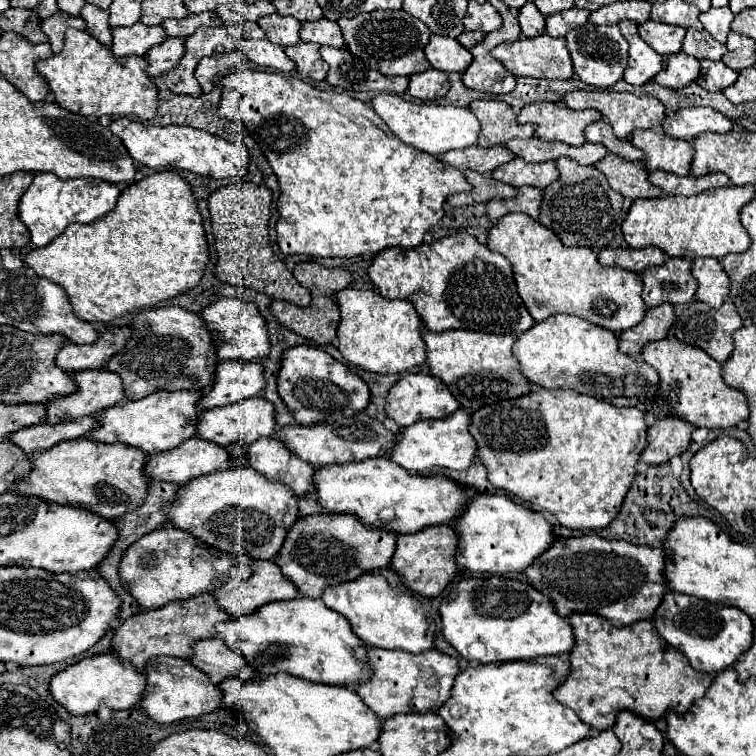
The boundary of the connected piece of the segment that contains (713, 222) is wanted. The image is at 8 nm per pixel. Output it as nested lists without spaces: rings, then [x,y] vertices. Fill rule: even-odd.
[[[727,186],[701,192],[699,196],[665,196],[651,200],[635,200],[621,230],[631,248],[657,246],[669,258],[695,260],[701,256],[723,260],[727,254],[745,252],[751,244],[747,230],[739,222],[739,210],[751,202],[755,188]]]

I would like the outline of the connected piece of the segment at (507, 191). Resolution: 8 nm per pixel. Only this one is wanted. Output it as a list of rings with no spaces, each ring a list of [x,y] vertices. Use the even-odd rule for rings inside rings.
[[[465,170],[465,178],[469,184],[473,184],[473,190],[469,194],[453,194],[447,198],[449,206],[465,206],[465,204],[479,204],[489,202],[491,198],[513,198],[517,194],[515,188],[503,182],[493,182],[489,174],[477,174],[471,170]]]

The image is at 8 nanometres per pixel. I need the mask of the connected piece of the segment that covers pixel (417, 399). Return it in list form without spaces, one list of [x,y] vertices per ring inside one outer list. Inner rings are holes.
[[[409,372],[399,382],[395,382],[387,394],[387,406],[385,406],[387,416],[393,418],[399,428],[405,428],[409,424],[415,424],[427,418],[447,418],[451,416],[451,412],[457,412],[457,410],[459,410],[459,402],[445,388],[445,384],[433,378],[431,374],[423,374],[423,372]]]

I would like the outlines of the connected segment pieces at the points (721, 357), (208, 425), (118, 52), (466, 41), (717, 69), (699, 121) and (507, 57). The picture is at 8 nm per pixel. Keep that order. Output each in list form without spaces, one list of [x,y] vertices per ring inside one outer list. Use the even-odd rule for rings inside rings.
[[[693,300],[691,304],[687,304],[681,314],[677,314],[671,330],[669,330],[669,340],[679,340],[683,344],[689,344],[689,346],[695,346],[695,348],[701,348],[703,352],[707,352],[713,360],[717,362],[725,362],[729,358],[729,354],[733,352],[733,332],[737,328],[741,328],[743,320],[739,318],[735,306],[731,304],[731,300],[725,300],[723,306],[719,310],[699,302],[699,300]]]
[[[245,398],[237,404],[217,406],[199,414],[199,438],[211,440],[219,446],[229,446],[233,442],[255,442],[261,436],[271,436],[275,432],[273,406],[265,398]]]
[[[137,22],[133,26],[117,26],[113,28],[113,54],[115,56],[143,56],[149,48],[161,44],[167,38],[161,26],[147,26]]]
[[[463,32],[457,40],[469,50],[469,48],[473,48],[475,44],[479,44],[479,42],[483,42],[483,38],[485,38],[485,34],[483,32]]]
[[[703,60],[701,62],[701,74],[697,78],[697,84],[711,92],[721,92],[723,88],[731,86],[737,80],[737,72],[725,66],[723,62],[715,60]]]
[[[683,108],[677,110],[675,114],[667,114],[663,120],[663,132],[673,136],[673,138],[683,138],[683,140],[693,140],[703,132],[729,132],[733,122],[715,112],[713,108]]]
[[[541,34],[535,38],[517,38],[515,42],[503,42],[493,50],[493,58],[501,60],[507,70],[515,76],[531,76],[531,78],[547,78],[547,80],[569,80],[573,78],[573,62],[567,50],[565,38],[551,38],[549,34]]]

